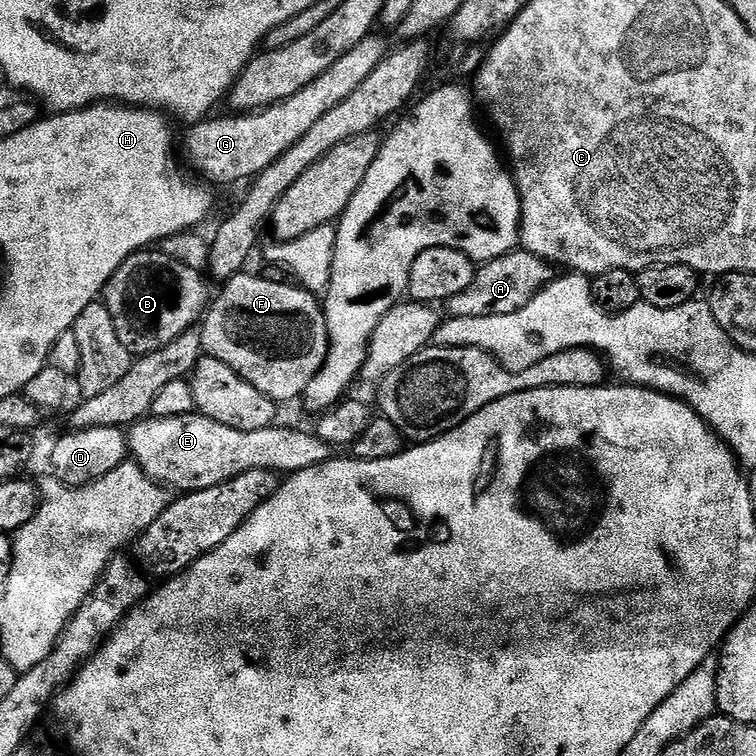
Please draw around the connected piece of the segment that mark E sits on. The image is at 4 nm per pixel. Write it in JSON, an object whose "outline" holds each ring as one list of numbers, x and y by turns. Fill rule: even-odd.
{"outline":[[197,412,190,415,179,415,178,418,145,417,139,423,131,425,127,437,129,453,142,471,156,483,170,490,174,488,176,490,173,491,182,494,229,483,234,477,252,469,266,469,277,474,291,474,301,472,302,469,308,469,310,466,323,464,328,460,335,459,336,456,333,446,322,442,311,431,304,432,296,428,286,428,282,424,275,424,262,430,240,431,206,418]]}

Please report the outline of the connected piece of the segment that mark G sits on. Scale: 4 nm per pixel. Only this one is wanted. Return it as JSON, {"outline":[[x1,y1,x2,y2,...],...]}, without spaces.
{"outline":[[381,33,367,35,326,72,314,78,310,86,298,90,298,94,282,102,268,108,259,108,257,112,227,114,217,120,205,118,193,123,189,127,192,129,184,136,184,156,189,164,187,167,213,185,232,184,235,180,248,182,262,174,270,162,282,158,282,154,286,154,286,150,290,150,290,146,294,146,294,142,298,142,298,138,302,138,302,134,306,134,306,130,310,130,318,118,349,97,374,72,378,63,388,56,392,49,388,44,388,34]]}

